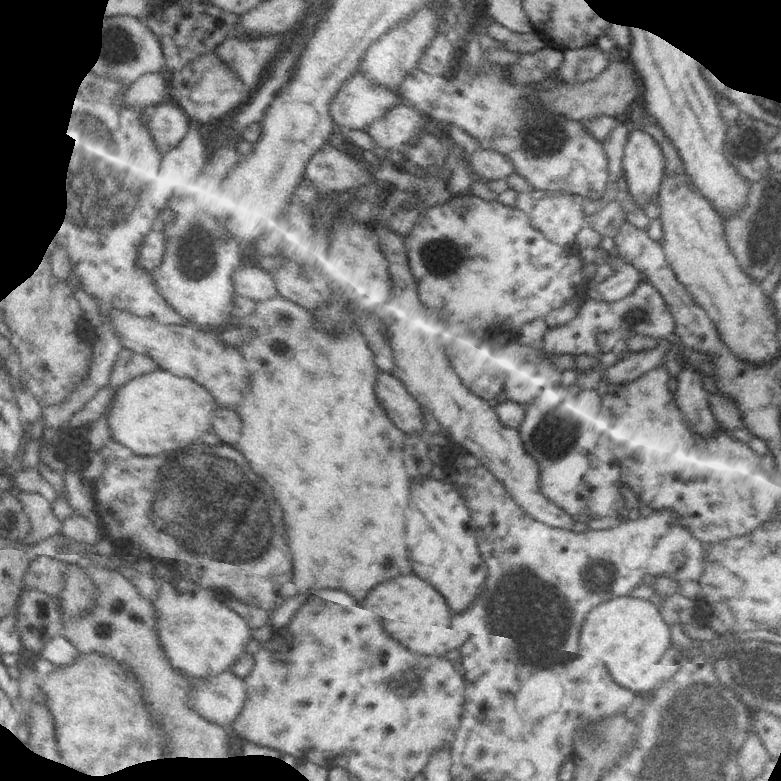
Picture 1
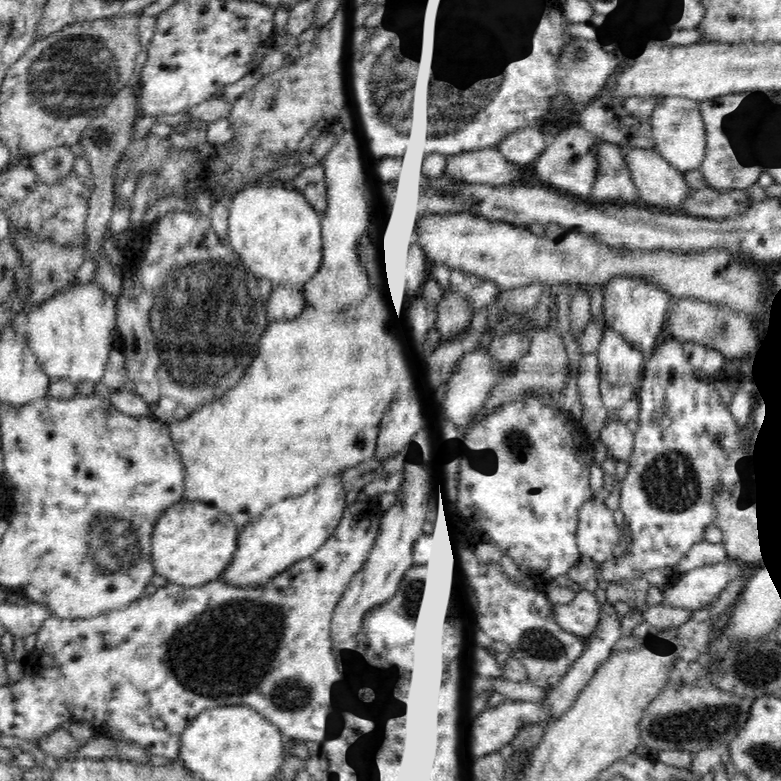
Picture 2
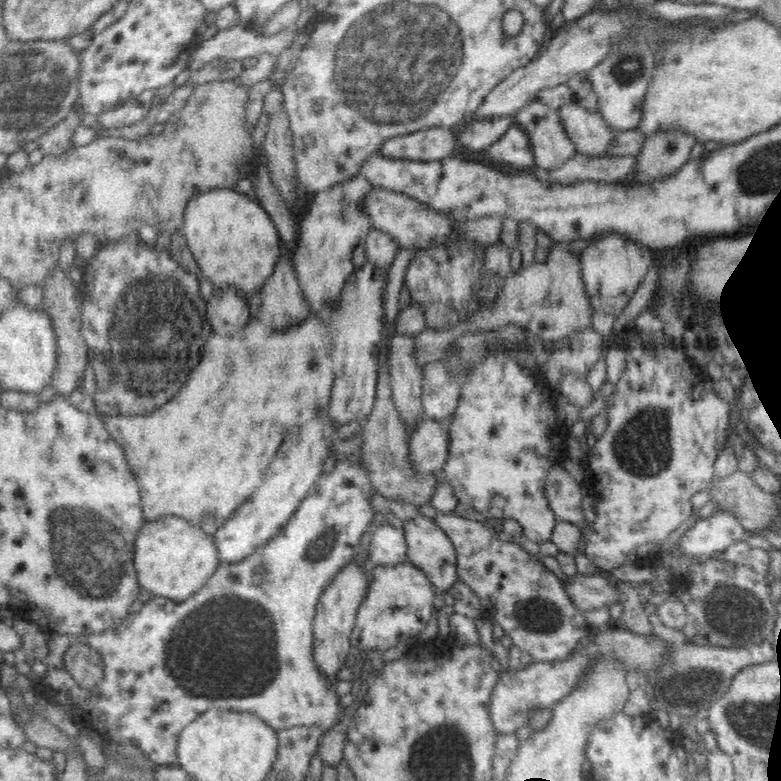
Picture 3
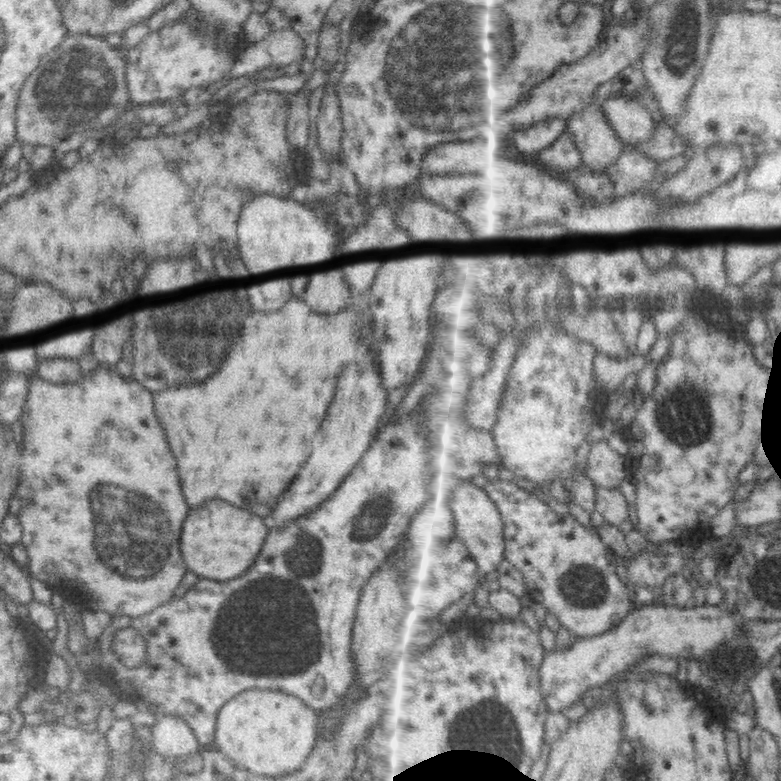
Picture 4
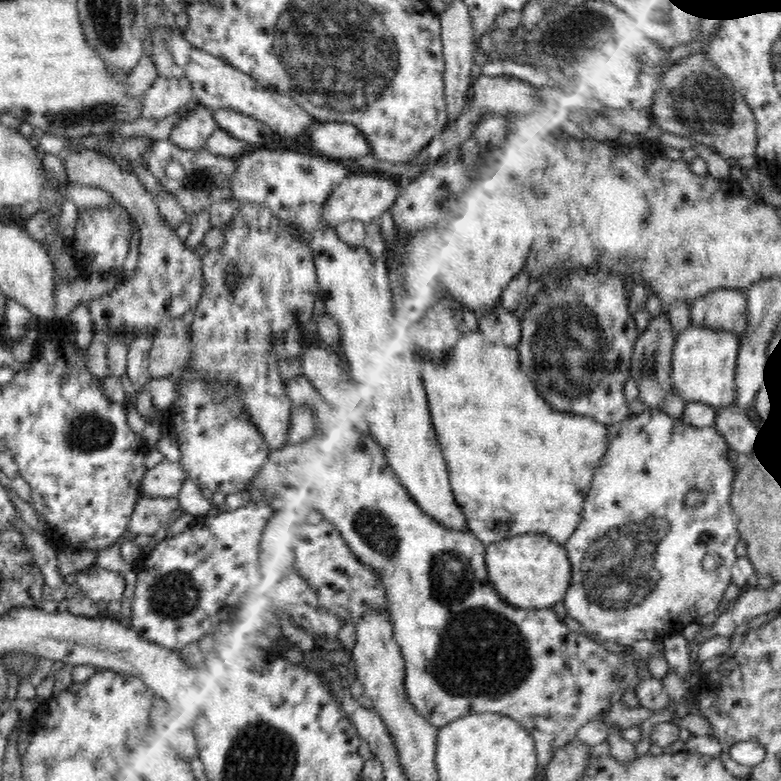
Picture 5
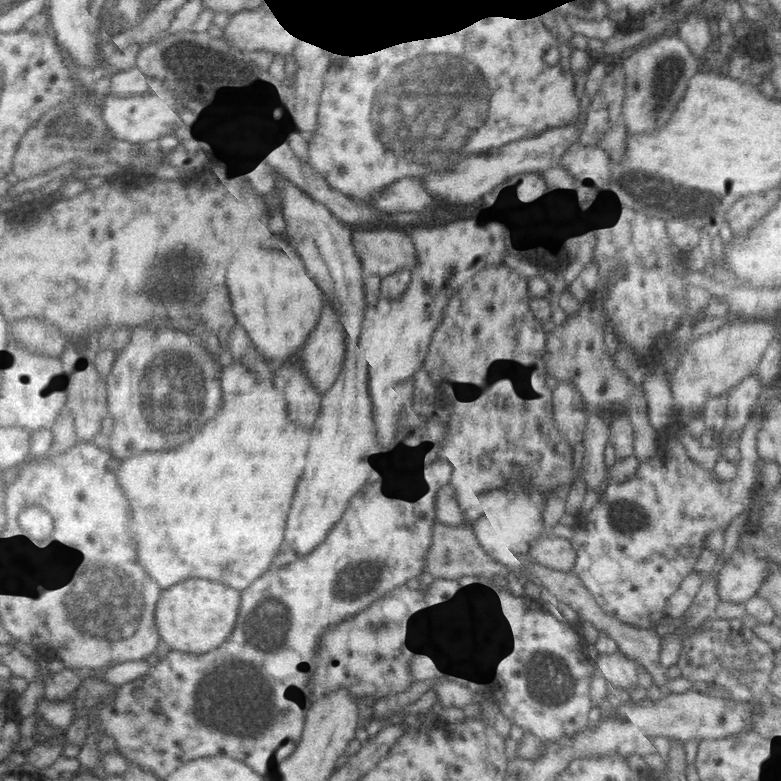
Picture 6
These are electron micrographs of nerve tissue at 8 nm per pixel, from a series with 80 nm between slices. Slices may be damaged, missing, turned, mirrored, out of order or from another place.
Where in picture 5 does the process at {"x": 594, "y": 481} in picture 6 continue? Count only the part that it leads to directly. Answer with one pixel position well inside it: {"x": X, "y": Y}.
{"x": 136, "y": 370}

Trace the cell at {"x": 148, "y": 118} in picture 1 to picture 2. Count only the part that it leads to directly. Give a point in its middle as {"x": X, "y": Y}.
{"x": 525, "y": 145}

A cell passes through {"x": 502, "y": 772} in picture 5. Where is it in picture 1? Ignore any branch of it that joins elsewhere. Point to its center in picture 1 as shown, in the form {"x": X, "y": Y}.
{"x": 622, "y": 640}

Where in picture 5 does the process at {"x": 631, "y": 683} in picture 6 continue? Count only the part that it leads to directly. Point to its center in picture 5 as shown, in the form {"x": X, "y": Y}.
{"x": 99, "y": 585}

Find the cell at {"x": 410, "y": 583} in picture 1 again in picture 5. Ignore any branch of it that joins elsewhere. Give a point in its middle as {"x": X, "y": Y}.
{"x": 528, "y": 572}

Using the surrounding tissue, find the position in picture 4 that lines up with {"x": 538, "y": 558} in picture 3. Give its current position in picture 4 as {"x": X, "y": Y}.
{"x": 582, "y": 525}

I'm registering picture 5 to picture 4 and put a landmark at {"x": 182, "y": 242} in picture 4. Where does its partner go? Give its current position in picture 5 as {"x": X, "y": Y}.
{"x": 590, "y": 239}

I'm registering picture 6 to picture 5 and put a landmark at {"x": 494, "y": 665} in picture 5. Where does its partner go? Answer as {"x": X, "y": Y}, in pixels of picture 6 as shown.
{"x": 217, "y": 705}

